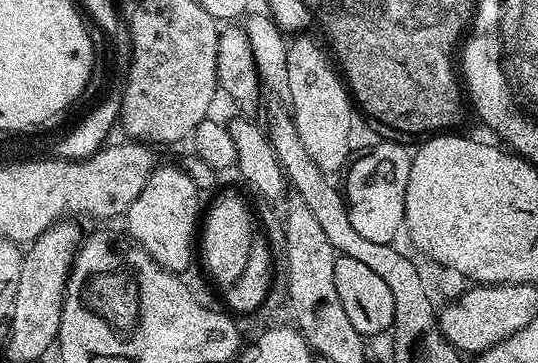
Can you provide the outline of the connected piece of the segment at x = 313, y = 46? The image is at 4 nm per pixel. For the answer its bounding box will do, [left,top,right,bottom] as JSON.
[287,37,353,173]

